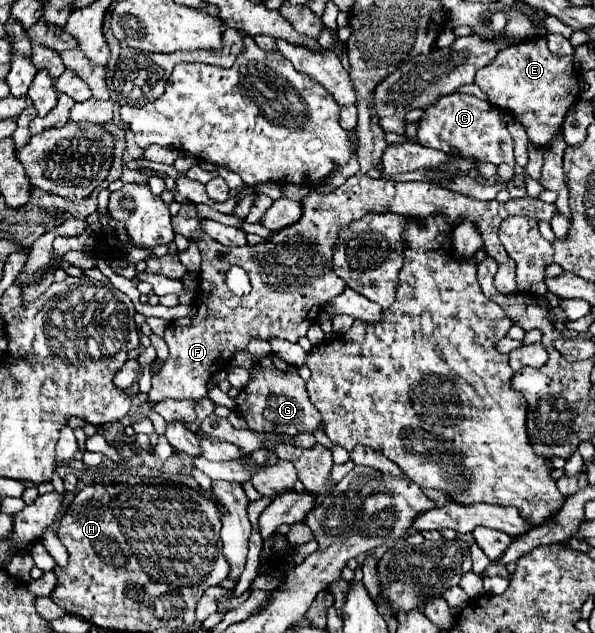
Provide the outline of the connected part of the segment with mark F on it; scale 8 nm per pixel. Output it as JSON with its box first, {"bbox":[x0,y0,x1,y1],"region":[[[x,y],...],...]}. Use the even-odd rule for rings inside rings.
{"bbox":[149,174,557,402],"region":[[[355,174],[351,178],[347,178],[345,184],[341,184],[339,188],[335,188],[333,192],[325,194],[325,192],[317,192],[311,190],[303,200],[303,214],[301,220],[297,220],[293,226],[285,226],[279,232],[273,232],[271,238],[267,238],[263,244],[245,244],[245,246],[221,246],[219,242],[207,238],[207,234],[201,230],[202,218],[198,215],[196,206],[193,204],[183,205],[179,214],[171,218],[173,229],[175,232],[185,236],[187,239],[191,237],[199,242],[199,250],[203,256],[201,262],[201,276],[199,276],[199,290],[197,290],[197,314],[191,318],[189,326],[167,326],[163,338],[169,346],[169,360],[163,364],[161,372],[157,376],[153,376],[153,388],[149,392],[149,400],[153,402],[161,402],[165,398],[173,398],[173,400],[201,400],[207,396],[207,382],[211,378],[211,374],[219,372],[225,368],[225,364],[229,364],[227,360],[233,356],[233,352],[243,350],[247,346],[247,342],[257,336],[257,338],[271,338],[271,336],[279,336],[285,338],[289,342],[297,342],[301,336],[307,334],[309,326],[315,322],[317,314],[323,310],[325,302],[331,302],[331,298],[339,296],[345,290],[345,282],[341,282],[341,278],[337,278],[337,274],[333,274],[333,250],[339,238],[339,230],[349,226],[349,222],[363,218],[369,212],[395,212],[395,214],[403,214],[403,216],[415,216],[415,218],[427,218],[427,216],[445,216],[449,226],[455,226],[457,222],[465,222],[471,220],[481,238],[483,238],[483,246],[487,256],[495,258],[499,270],[495,274],[495,288],[501,294],[513,294],[517,284],[515,284],[515,266],[513,266],[513,258],[509,258],[509,254],[505,254],[505,248],[501,246],[499,240],[499,226],[505,218],[521,214],[527,218],[533,218],[535,222],[551,222],[557,208],[555,204],[545,204],[541,200],[533,200],[533,198],[519,198],[519,200],[509,200],[505,204],[491,200],[491,202],[481,202],[463,194],[455,194],[451,190],[439,188],[437,184],[431,182],[393,182],[393,180],[373,180],[365,174]],[[229,266],[241,266],[249,280],[251,280],[251,294],[237,298],[231,296],[229,288],[225,286],[225,270],[229,270]]]}

